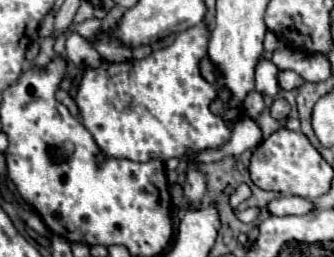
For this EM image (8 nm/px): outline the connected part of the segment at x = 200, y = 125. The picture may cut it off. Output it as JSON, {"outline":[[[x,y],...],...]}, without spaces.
{"outline":[[[198,24],[194,28],[188,28],[186,32],[180,32],[176,40],[162,50],[154,50],[144,60],[132,60],[132,62],[102,62],[98,70],[86,70],[78,94],[76,104],[82,112],[80,120],[86,124],[90,134],[94,136],[98,150],[104,158],[128,158],[134,162],[146,162],[146,160],[168,160],[168,158],[180,158],[186,152],[202,152],[206,148],[218,148],[230,140],[230,128],[222,122],[222,118],[214,116],[208,110],[208,104],[220,94],[226,98],[226,90],[218,90],[214,84],[208,84],[198,70],[198,62],[208,54],[208,34],[210,30],[204,28],[204,24]]]}

